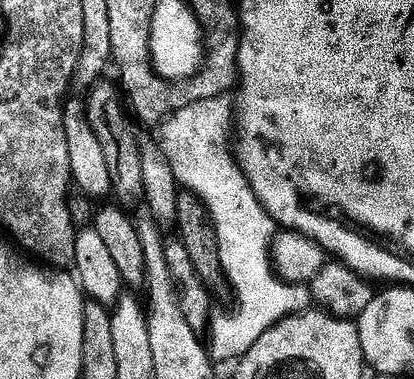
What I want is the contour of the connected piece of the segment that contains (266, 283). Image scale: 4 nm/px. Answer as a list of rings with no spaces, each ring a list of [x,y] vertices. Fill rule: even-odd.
[[[222,97],[208,99],[200,105],[202,111],[202,130],[198,137],[194,134],[193,112],[177,112],[169,118],[166,127],[166,145],[164,152],[170,160],[172,171],[176,175],[179,186],[183,190],[194,193],[207,207],[210,217],[214,222],[216,235],[219,239],[220,263],[223,264],[223,275],[232,295],[238,300],[238,309],[226,313],[223,317],[215,316],[212,321],[212,334],[214,338],[209,343],[209,355],[215,361],[236,361],[243,353],[247,353],[277,321],[283,321],[292,313],[302,313],[311,308],[312,300],[309,288],[306,285],[291,285],[289,281],[283,281],[276,275],[273,261],[270,259],[270,242],[274,240],[276,222],[270,217],[268,211],[260,203],[255,195],[250,181],[246,178],[246,172],[242,169],[240,161],[232,152],[232,122],[236,117],[236,109]]]

